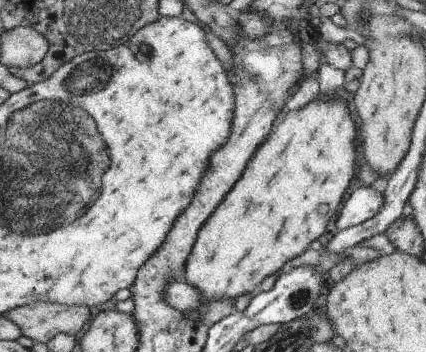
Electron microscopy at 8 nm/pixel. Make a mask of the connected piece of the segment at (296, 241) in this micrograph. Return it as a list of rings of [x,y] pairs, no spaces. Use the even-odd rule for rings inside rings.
[[[318,96],[310,102],[306,103],[301,108],[290,110],[284,112],[283,115],[278,119],[278,125],[274,127],[274,135],[268,135],[268,139],[256,149],[256,153],[252,155],[252,161],[246,163],[246,169],[242,171],[242,177],[234,183],[234,187],[230,189],[230,193],[224,195],[222,203],[212,211],[212,215],[206,219],[206,223],[200,227],[198,235],[196,235],[196,241],[190,249],[190,255],[186,257],[186,263],[184,263],[184,279],[190,287],[196,287],[198,293],[202,295],[204,301],[216,301],[216,299],[232,299],[235,300],[236,297],[240,295],[246,295],[246,293],[252,293],[254,287],[258,285],[268,275],[276,273],[278,269],[283,269],[284,263],[288,259],[300,255],[308,247],[308,243],[314,241],[324,233],[326,229],[326,223],[336,211],[340,199],[342,199],[342,194],[348,184],[350,179],[354,175],[355,169],[353,168],[355,163],[355,149],[353,141],[355,138],[355,125],[351,121],[349,111],[347,109],[346,101],[340,99],[336,96],[334,97],[322,97]]]

